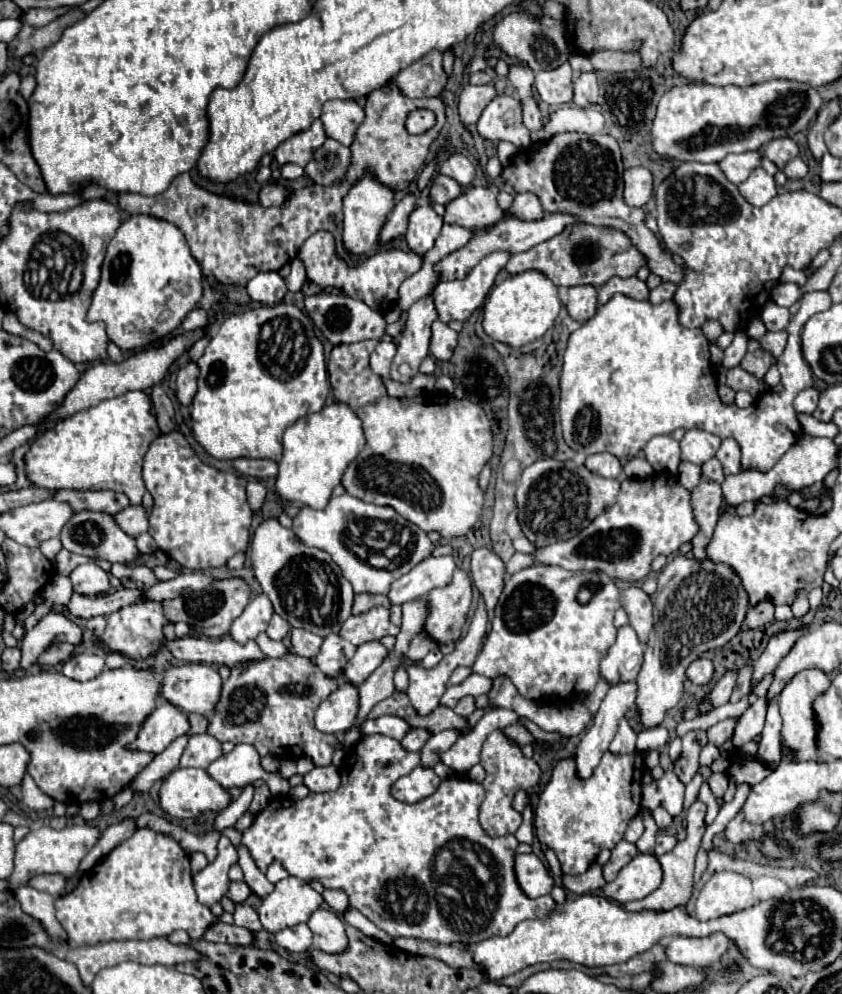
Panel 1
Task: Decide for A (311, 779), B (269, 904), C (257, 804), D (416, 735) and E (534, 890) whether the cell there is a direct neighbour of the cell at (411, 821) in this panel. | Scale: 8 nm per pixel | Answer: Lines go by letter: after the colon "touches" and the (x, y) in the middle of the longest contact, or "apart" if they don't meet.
A: touches (333, 790)
B: touches (299, 878)
C: touches (260, 811)
D: touches (406, 749)
E: touches (520, 885)

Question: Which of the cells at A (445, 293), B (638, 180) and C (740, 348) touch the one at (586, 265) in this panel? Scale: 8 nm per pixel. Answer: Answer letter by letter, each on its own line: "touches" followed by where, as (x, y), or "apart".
A: touches (506, 263)
B: apart
C: apart

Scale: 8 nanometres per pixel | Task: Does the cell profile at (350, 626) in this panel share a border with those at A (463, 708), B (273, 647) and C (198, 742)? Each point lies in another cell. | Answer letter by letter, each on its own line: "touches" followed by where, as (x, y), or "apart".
A: apart
B: apart
C: apart

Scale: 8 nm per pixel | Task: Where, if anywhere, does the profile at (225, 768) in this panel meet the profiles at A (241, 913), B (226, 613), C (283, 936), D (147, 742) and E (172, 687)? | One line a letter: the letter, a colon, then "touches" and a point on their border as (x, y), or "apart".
A: apart
B: apart
C: apart
D: apart
E: apart

